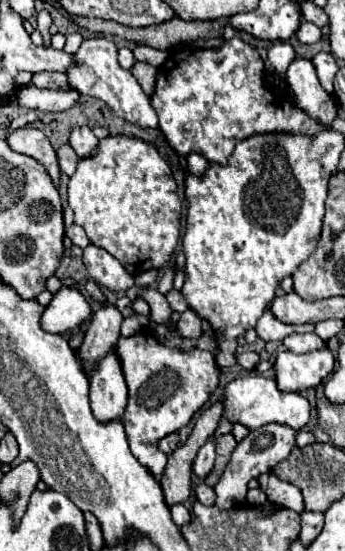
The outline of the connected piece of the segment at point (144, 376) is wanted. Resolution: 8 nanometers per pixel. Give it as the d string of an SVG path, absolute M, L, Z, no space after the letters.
M145 330L129 338L119 338L117 354L123 364L123 374L129 388L123 426L127 432L133 456L145 464L151 474L161 480L167 456L157 450L157 442L171 432L187 426L193 414L209 400L209 394L219 384L219 368L215 356L205 350L179 352L157 342L153 332Z

